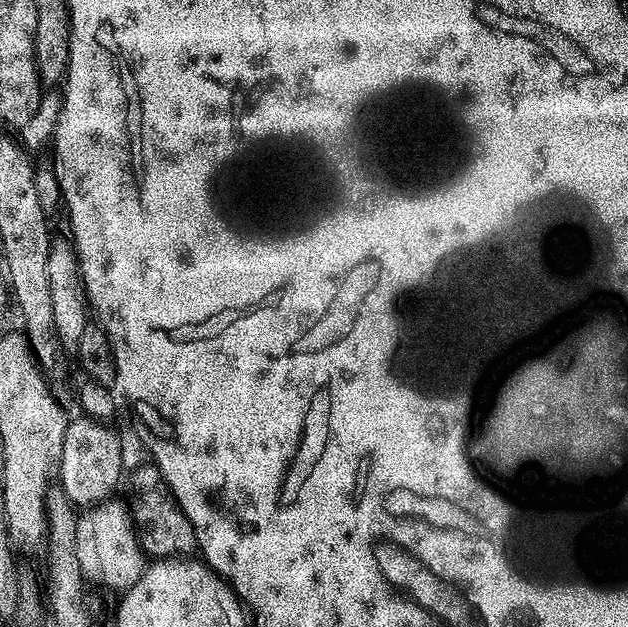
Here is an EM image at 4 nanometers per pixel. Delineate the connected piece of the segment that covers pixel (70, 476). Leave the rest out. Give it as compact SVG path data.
M85 414L79 415L79 420L76 420L76 418L71 419L69 421L69 424L67 426L66 433L64 434L64 442L63 442L63 452L62 457L59 460L59 468L57 470L56 476L57 479L60 481L60 486L63 488L63 490L66 491L66 497L71 500L72 503L75 504L75 506L93 506L95 504L101 503L103 500L107 499L111 495L110 492L113 490L114 487L118 484L118 479L123 479L124 476L124 468L122 472L122 440L120 437L117 436L116 433L113 432L112 429L109 428L109 423L103 422L101 419L98 418L91 418Z

